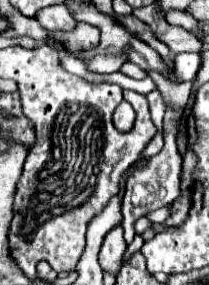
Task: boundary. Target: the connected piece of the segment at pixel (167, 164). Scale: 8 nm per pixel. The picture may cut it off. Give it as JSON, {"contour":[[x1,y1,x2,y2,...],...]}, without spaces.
{"contour":[[166,110,164,116,164,148,160,150,160,154,156,154,154,158,150,158,148,166,142,170,136,170,128,182,126,182,126,194,122,198,122,226,124,226,124,236,126,242,130,244,134,238,134,222,140,216,146,216,148,212,162,208,162,206,170,206,178,196,180,196,180,172,182,172,182,156,178,152,176,146,176,124,180,120,180,114]]}

